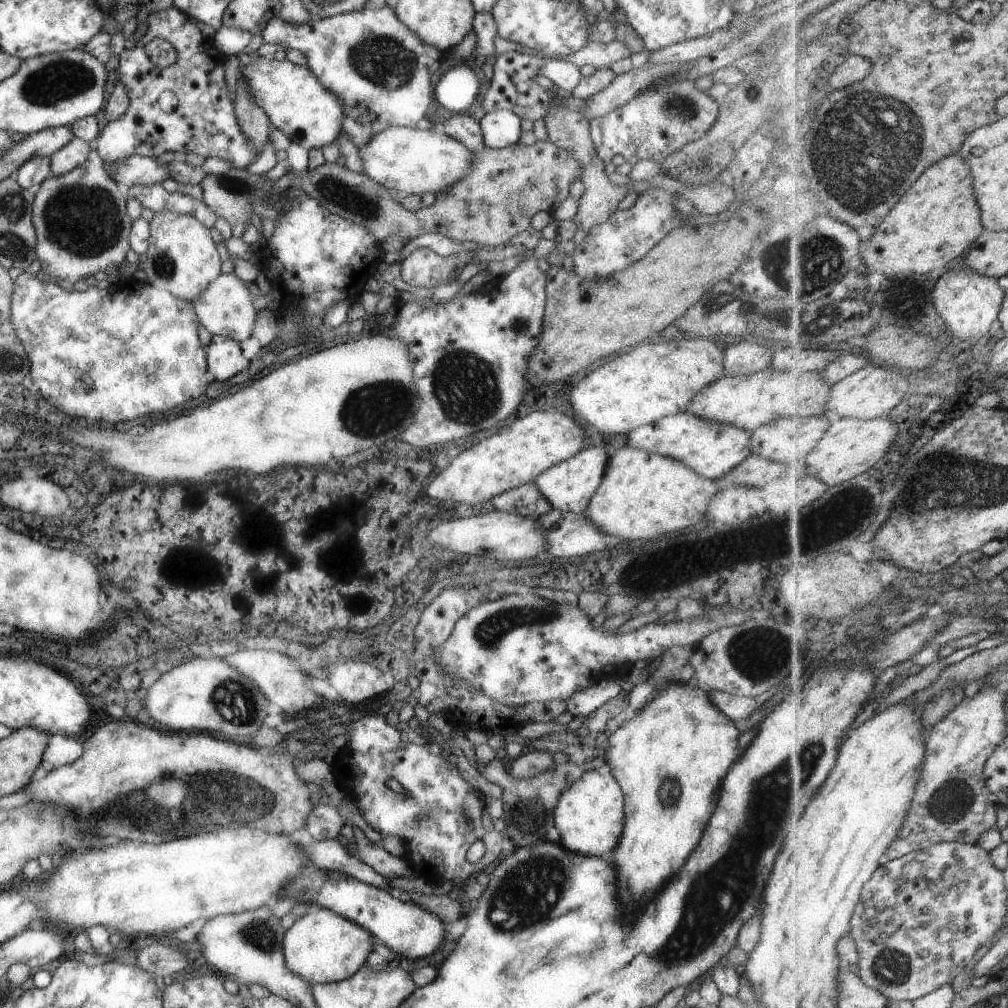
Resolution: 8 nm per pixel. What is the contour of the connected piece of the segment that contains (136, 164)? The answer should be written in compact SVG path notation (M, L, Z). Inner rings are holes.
M131 155L125 160L117 160L107 164L108 176L122 188L131 185L155 185L171 178L168 164L156 164L153 158Z

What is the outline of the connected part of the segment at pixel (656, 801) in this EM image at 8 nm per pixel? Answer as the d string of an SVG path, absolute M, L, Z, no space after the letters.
M669 682L662 689L659 689L655 696L628 721L623 722L619 728L615 729L608 736L608 743L609 748L605 753L606 762L610 766L610 773L621 789L624 802L622 834L619 843L612 851L613 856L611 856L613 864L617 864L617 886L619 886L617 896L619 896L621 904L625 904L625 908L629 908L629 912L637 912L637 908L641 908L641 904L645 904L645 900L649 900L649 896L653 896L653 892L657 892L657 888L663 888L665 880L669 880L669 876L673 876L673 872L677 872L677 868L681 868L681 864L687 860L689 852L693 850L693 846L701 838L701 832L703 832L703 828L705 828L705 824L709 821L717 804L725 773L733 761L743 752L742 746L745 744L745 740L740 738L739 731L737 731L733 721L708 699L705 689L700 689L693 682Z

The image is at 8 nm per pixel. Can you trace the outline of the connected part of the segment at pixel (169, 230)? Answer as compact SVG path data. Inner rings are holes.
M161 211L154 213L149 225L148 247L145 261L139 268L145 272L145 283L156 289L170 292L177 298L191 301L209 281L220 272L221 260L211 239L209 229L192 214Z

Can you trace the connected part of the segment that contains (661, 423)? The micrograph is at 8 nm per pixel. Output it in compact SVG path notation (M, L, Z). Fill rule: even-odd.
M693 414L665 416L657 422L639 426L627 434L627 444L631 448L645 448L647 452L661 452L663 456L673 456L675 460L685 462L690 471L699 476L714 479L727 474L749 454L749 434L731 424L719 424L706 418L697 418Z

